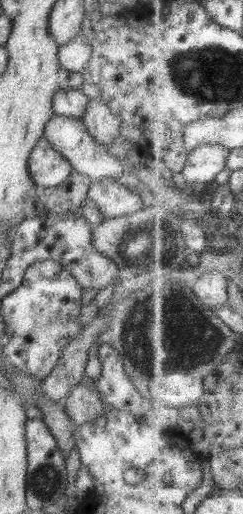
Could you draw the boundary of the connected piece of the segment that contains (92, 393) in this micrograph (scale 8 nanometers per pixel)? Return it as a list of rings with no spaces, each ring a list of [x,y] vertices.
[[[80,382],[69,389],[64,402],[61,403],[75,427],[87,423],[92,424],[97,417],[103,416],[105,410],[108,409],[101,403],[96,389],[89,390]]]

